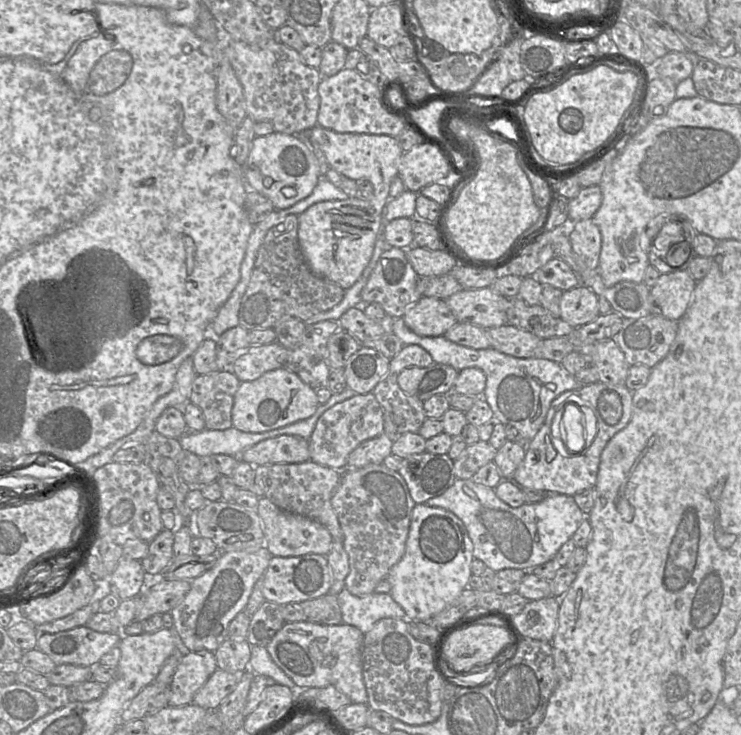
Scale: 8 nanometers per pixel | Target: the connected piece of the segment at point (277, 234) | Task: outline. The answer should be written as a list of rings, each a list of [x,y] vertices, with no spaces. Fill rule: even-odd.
[[[288,215],[268,231],[258,250],[250,281],[238,312],[239,325],[247,331],[273,328],[283,317],[293,317],[305,321],[318,313],[332,309],[344,297],[345,289],[317,276],[308,267],[299,245],[298,225],[298,215]]]

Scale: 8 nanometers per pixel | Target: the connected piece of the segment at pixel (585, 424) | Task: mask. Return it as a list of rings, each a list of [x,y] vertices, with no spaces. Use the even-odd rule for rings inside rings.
[[[569,402],[556,413],[551,425],[552,436],[561,439],[569,453],[575,454],[591,438],[592,428],[597,427],[597,419],[587,405]]]

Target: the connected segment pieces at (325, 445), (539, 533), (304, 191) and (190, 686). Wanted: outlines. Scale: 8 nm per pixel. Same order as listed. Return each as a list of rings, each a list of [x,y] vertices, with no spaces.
[[[358,394],[326,410],[309,439],[310,460],[335,470],[347,469],[350,453],[362,442],[384,433],[384,411],[374,394]]]
[[[456,479],[443,494],[429,499],[426,504],[454,513],[464,523],[473,543],[473,557],[483,561],[488,568],[496,572],[508,568],[531,571],[536,566],[552,560],[586,518],[571,495],[547,494],[540,502],[511,507],[496,495],[494,488],[478,484],[472,479]]]
[[[280,132],[254,138],[242,171],[247,189],[264,195],[276,210],[289,208],[309,196],[320,180],[318,160],[310,144],[298,135]]]
[[[183,652],[170,683],[168,705],[184,706],[190,704],[195,693],[217,668],[213,652]]]

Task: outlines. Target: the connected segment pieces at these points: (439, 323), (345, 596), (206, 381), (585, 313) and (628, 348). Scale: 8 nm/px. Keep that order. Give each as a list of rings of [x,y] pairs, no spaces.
[[[422,296],[408,308],[402,319],[419,336],[442,336],[457,323],[446,299]]]
[[[344,587],[337,595],[337,600],[342,623],[355,626],[364,634],[381,619],[407,619],[405,611],[390,593],[373,592],[366,596],[356,596]]]
[[[219,370],[195,377],[189,402],[201,409],[205,429],[224,430],[232,427],[234,396],[240,382],[230,370]]]
[[[583,284],[563,291],[560,318],[574,329],[594,321],[600,315],[598,296]]]
[[[661,315],[624,319],[614,340],[630,366],[644,364],[653,368],[671,348],[678,331],[678,321]]]

